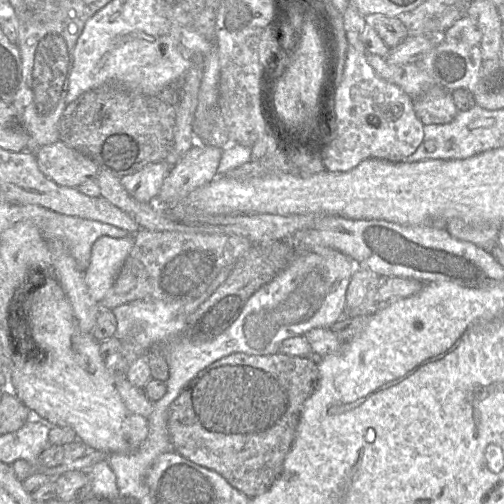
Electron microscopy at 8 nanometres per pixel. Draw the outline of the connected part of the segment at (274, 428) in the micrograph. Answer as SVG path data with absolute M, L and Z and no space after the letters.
M233 353L223 357L200 371L171 404L167 427L173 451L219 473L251 498L263 494L280 476L295 440L303 405L318 384L318 358L314 356Z

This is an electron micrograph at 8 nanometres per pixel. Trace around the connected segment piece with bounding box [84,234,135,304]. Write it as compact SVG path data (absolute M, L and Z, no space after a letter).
M131 234L121 239L101 237L94 243L84 277L91 297L98 304L114 284L134 243Z

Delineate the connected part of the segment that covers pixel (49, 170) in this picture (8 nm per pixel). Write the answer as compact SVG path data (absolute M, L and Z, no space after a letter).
M59 141L36 152L42 174L61 187L78 188L86 182L98 182L96 163Z

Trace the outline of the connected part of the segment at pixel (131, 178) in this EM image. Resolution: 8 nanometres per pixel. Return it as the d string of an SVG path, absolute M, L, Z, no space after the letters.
M162 160L121 178L121 183L135 200L142 203L154 202L171 167L166 160Z

